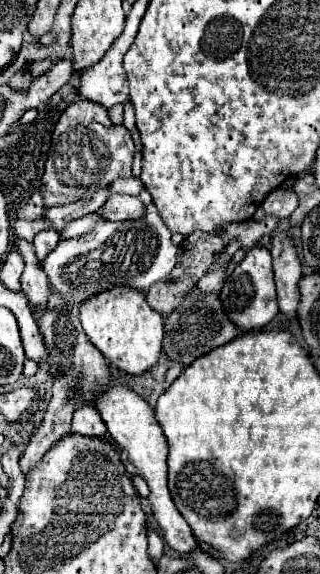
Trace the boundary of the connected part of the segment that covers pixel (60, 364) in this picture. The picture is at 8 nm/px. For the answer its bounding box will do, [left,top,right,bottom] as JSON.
[19,288,113,476]

